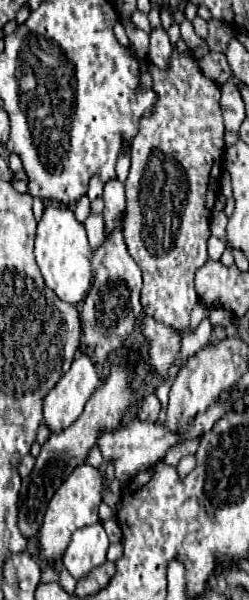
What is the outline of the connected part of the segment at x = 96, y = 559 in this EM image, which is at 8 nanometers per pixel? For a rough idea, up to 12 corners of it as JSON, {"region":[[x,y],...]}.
{"region":[[98,521],[72,535],[64,567],[80,579],[106,561]]}

